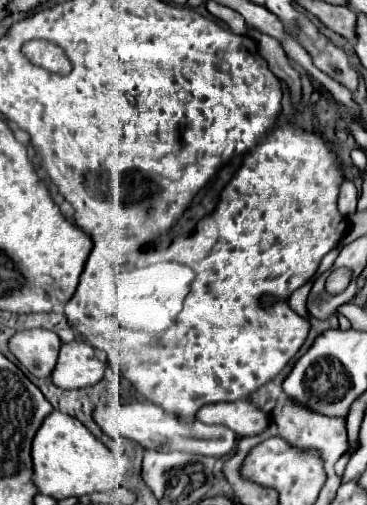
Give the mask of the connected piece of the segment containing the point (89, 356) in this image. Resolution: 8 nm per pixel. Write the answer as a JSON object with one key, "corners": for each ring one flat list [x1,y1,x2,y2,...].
{"corners":[[88,342,62,344,58,362,50,380,62,390,94,386,104,376,106,362,96,356,96,350]]}

